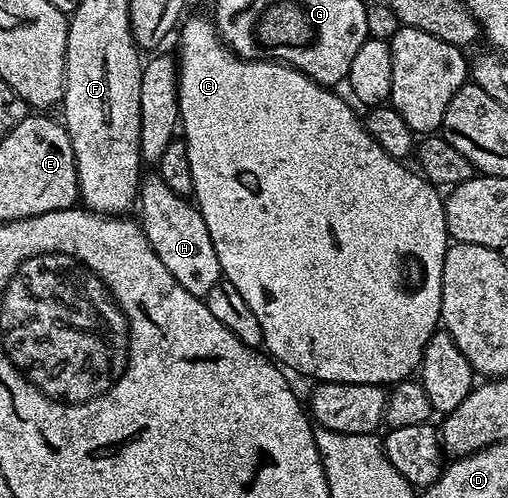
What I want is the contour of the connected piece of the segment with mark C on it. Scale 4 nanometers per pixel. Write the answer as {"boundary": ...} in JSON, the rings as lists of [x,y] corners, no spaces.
{"boundary":[[[210,17],[189,18],[177,30],[177,69],[181,138],[187,143],[189,168],[193,171],[193,202],[205,220],[205,228],[209,228],[209,240],[213,240],[222,277],[241,292],[241,300],[249,304],[253,316],[257,316],[257,324],[261,324],[262,349],[280,367],[308,374],[319,382],[352,382],[387,388],[410,379],[418,371],[425,344],[441,322],[441,284],[449,245],[444,195],[422,173],[411,171],[400,159],[389,156],[389,152],[373,140],[364,119],[355,115],[356,107],[335,94],[339,92],[315,82],[286,62],[237,58],[219,37]]]}

